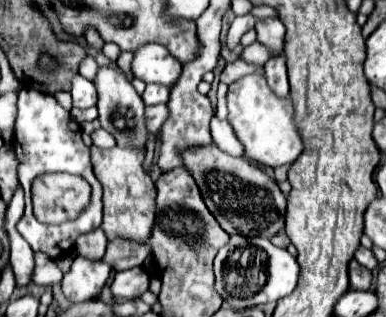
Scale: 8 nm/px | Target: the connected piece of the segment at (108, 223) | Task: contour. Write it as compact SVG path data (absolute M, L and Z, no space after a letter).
M91 147L91 163L97 181L103 187L103 231L107 233L109 239L131 239L131 241L147 241L153 221L155 221L155 185L145 173L143 167L145 161L145 149L143 147L113 147L113 149L99 149Z

